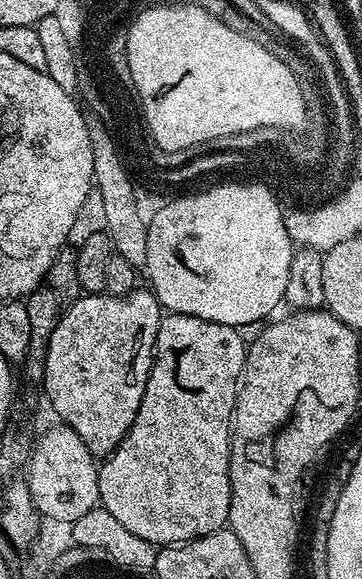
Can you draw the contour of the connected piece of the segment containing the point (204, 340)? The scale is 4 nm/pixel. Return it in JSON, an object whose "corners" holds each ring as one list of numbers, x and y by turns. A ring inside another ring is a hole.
{"corners":[[163,314,154,346,154,364,136,421,132,421,118,448,101,460,98,469,101,507,136,537,144,537,144,541,155,545,177,545,191,543,227,526,232,501,230,429,247,346,239,328,191,315]]}

